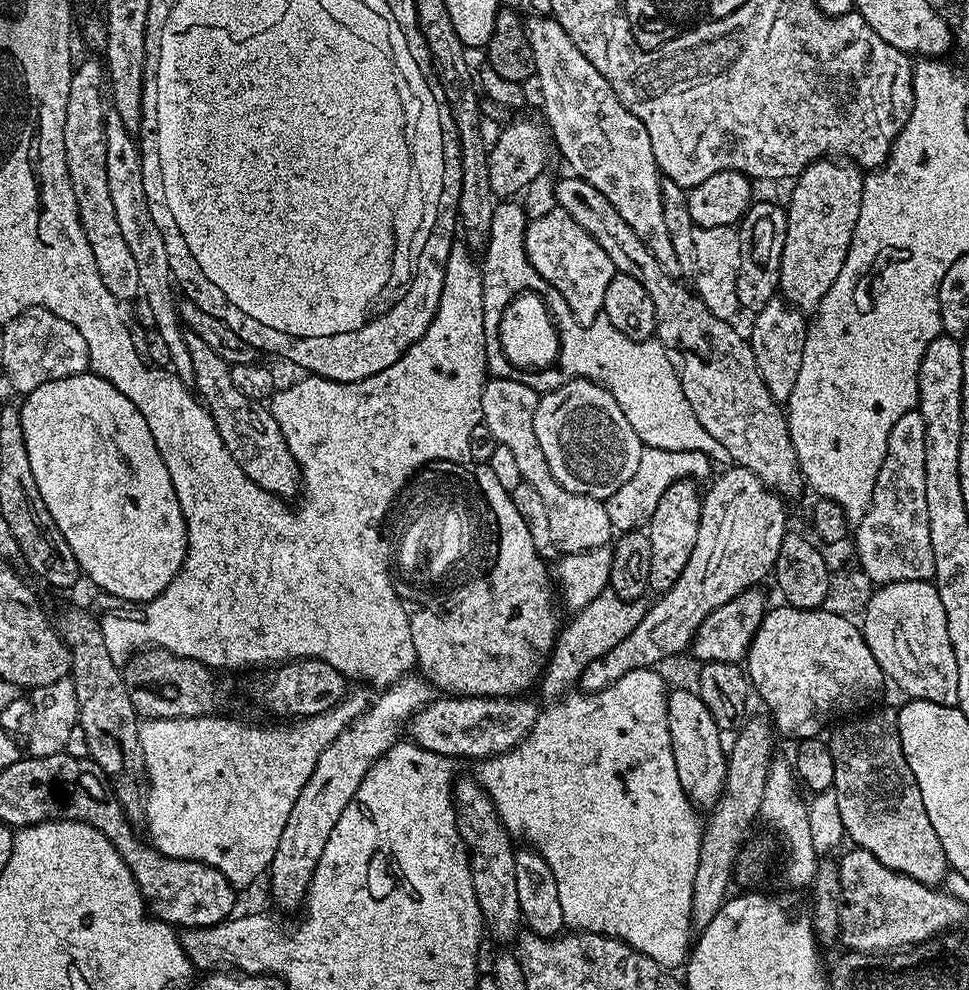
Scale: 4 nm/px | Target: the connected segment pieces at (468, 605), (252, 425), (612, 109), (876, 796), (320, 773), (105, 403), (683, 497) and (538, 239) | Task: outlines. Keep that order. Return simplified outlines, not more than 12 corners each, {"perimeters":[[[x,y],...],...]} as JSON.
{"perimeters":[[[494,470],[499,560],[460,606],[460,696],[523,695],[560,632],[552,576]],[[184,337],[191,383],[246,478],[281,498],[300,468],[271,411],[230,365]],[[529,15],[551,139],[680,268],[646,126],[551,15]],[[891,711],[830,736],[845,837],[943,885]],[[404,674],[322,750],[286,818],[272,900],[308,898],[328,839],[402,725],[434,699]],[[91,370],[19,405],[81,573],[129,604],[188,553],[138,406]],[[679,480],[646,526],[649,589],[668,592],[698,542],[702,492]],[[555,207],[524,231],[529,262],[579,324],[604,311],[614,263]]]}

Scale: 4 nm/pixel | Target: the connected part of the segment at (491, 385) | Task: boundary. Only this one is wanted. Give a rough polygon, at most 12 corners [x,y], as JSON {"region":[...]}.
{"region":[[489,379],[482,422],[542,497],[551,547],[605,547],[604,501],[559,484],[534,434],[541,393]]}

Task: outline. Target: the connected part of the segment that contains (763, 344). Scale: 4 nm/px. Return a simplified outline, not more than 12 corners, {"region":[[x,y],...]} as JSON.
{"region":[[783,298],[755,313],[758,374],[787,402],[802,370],[809,321]]}

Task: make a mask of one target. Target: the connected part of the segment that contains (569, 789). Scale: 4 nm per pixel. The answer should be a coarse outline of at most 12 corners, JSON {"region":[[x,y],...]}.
{"region":[[598,692],[481,759],[569,929],[690,955],[702,816]]}

